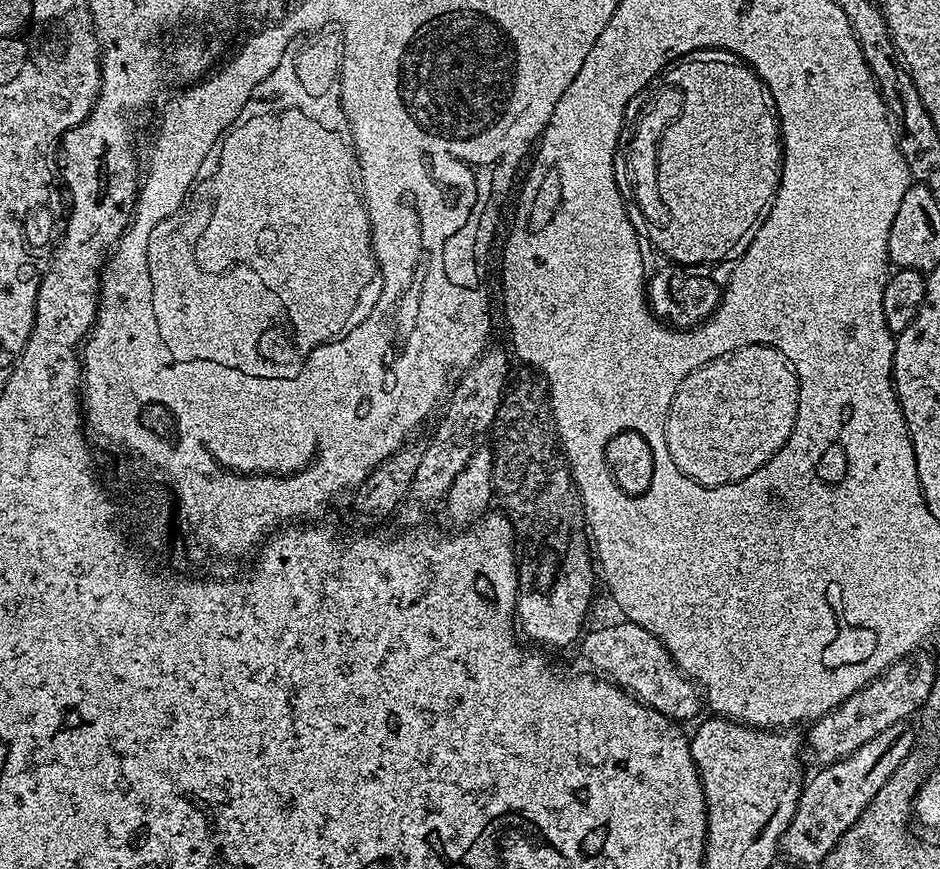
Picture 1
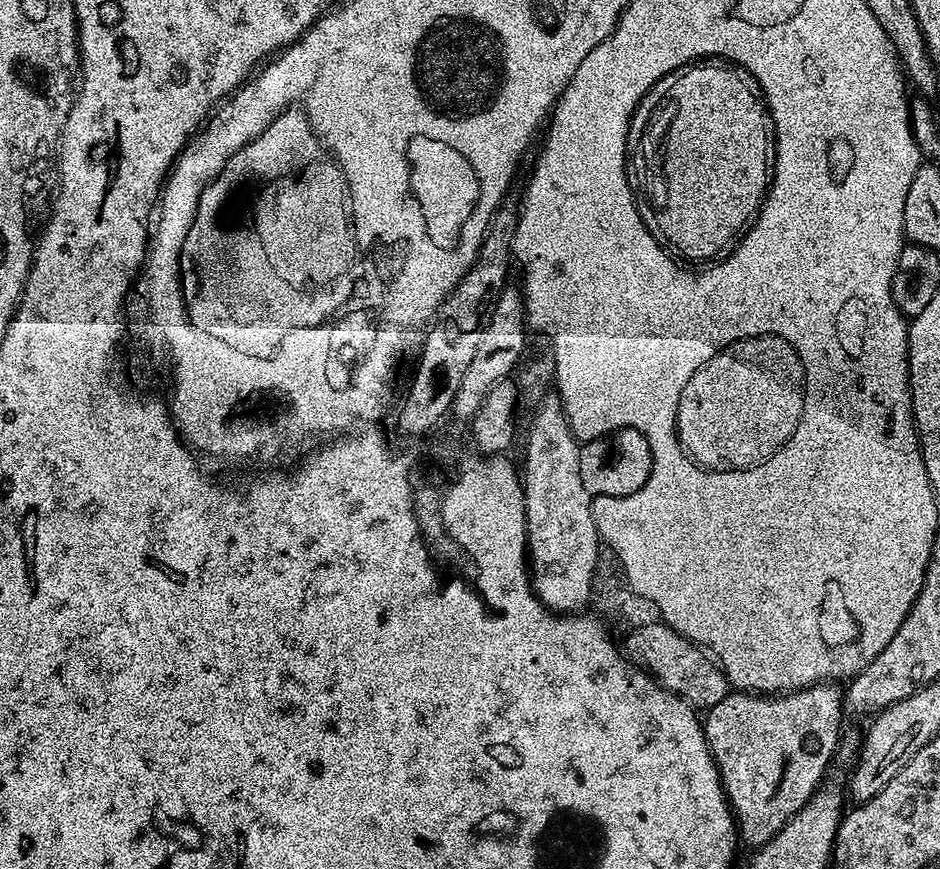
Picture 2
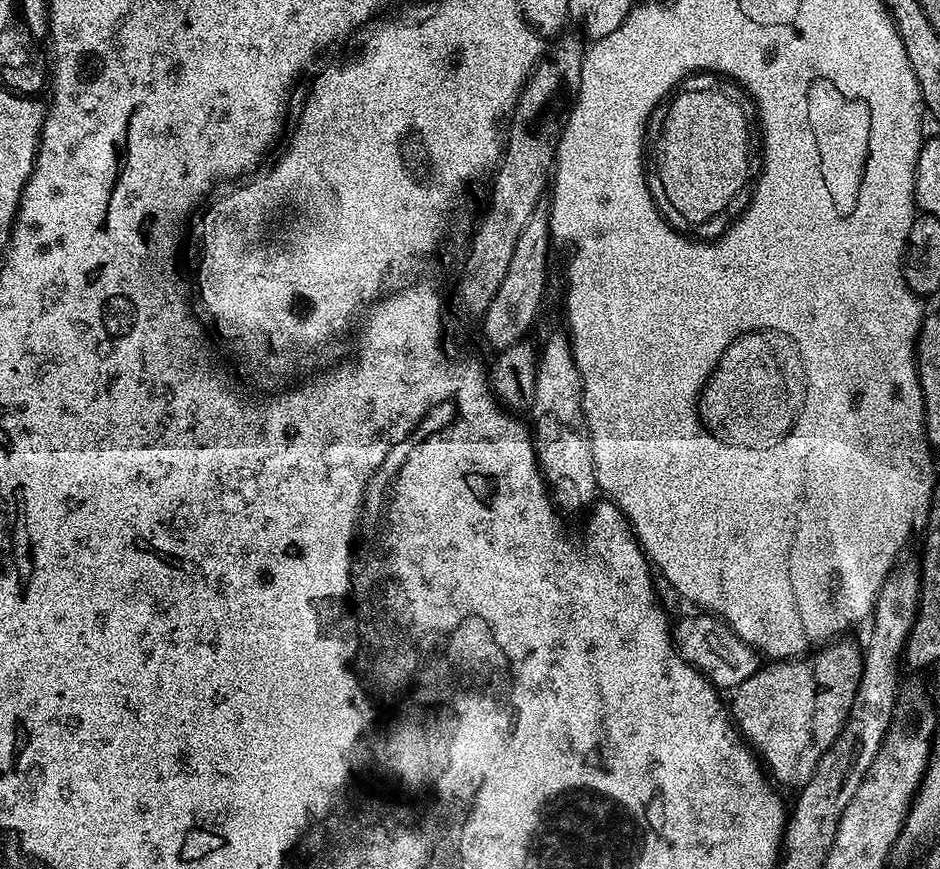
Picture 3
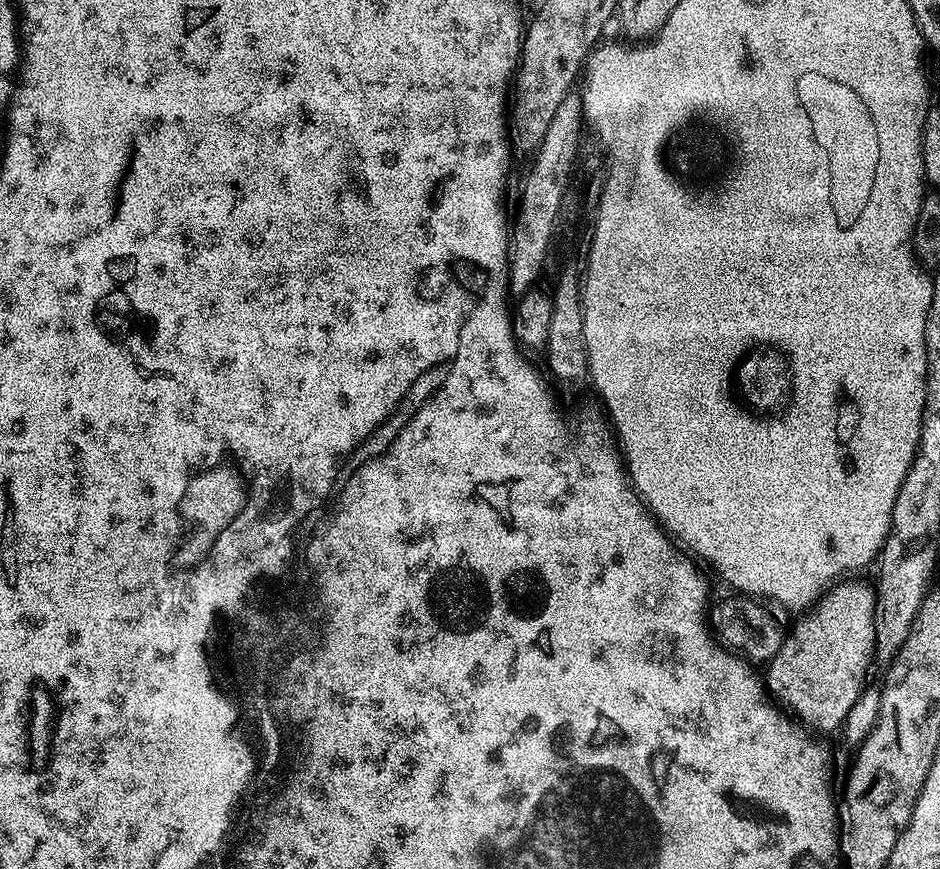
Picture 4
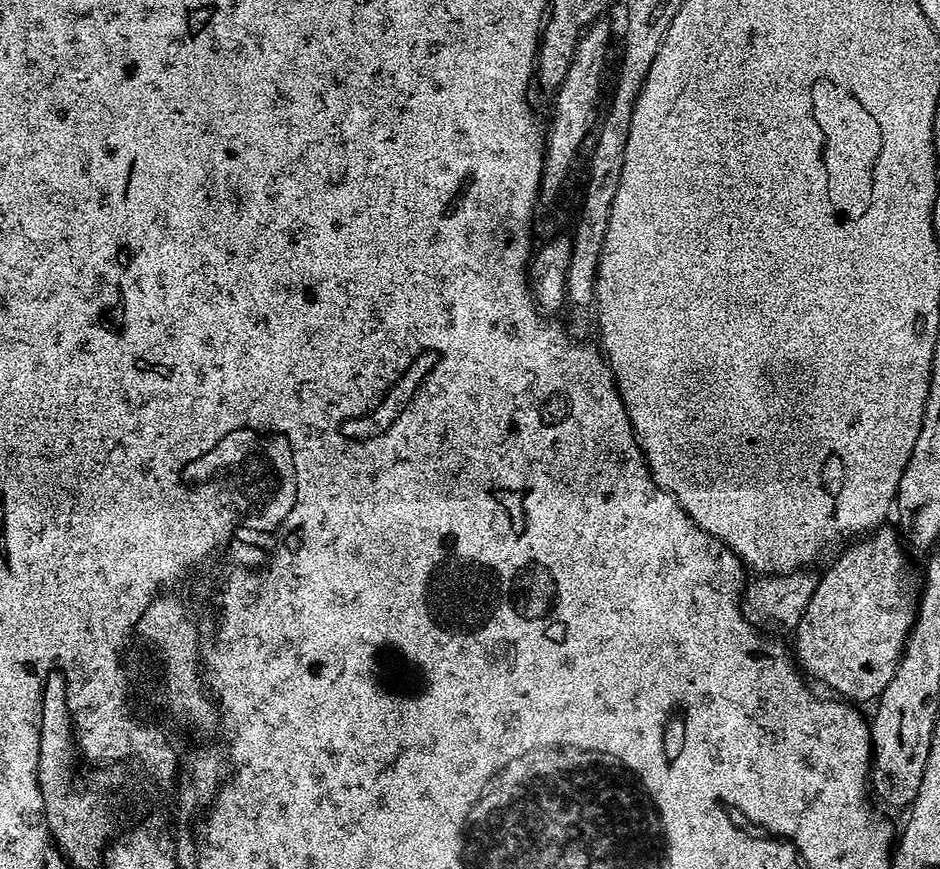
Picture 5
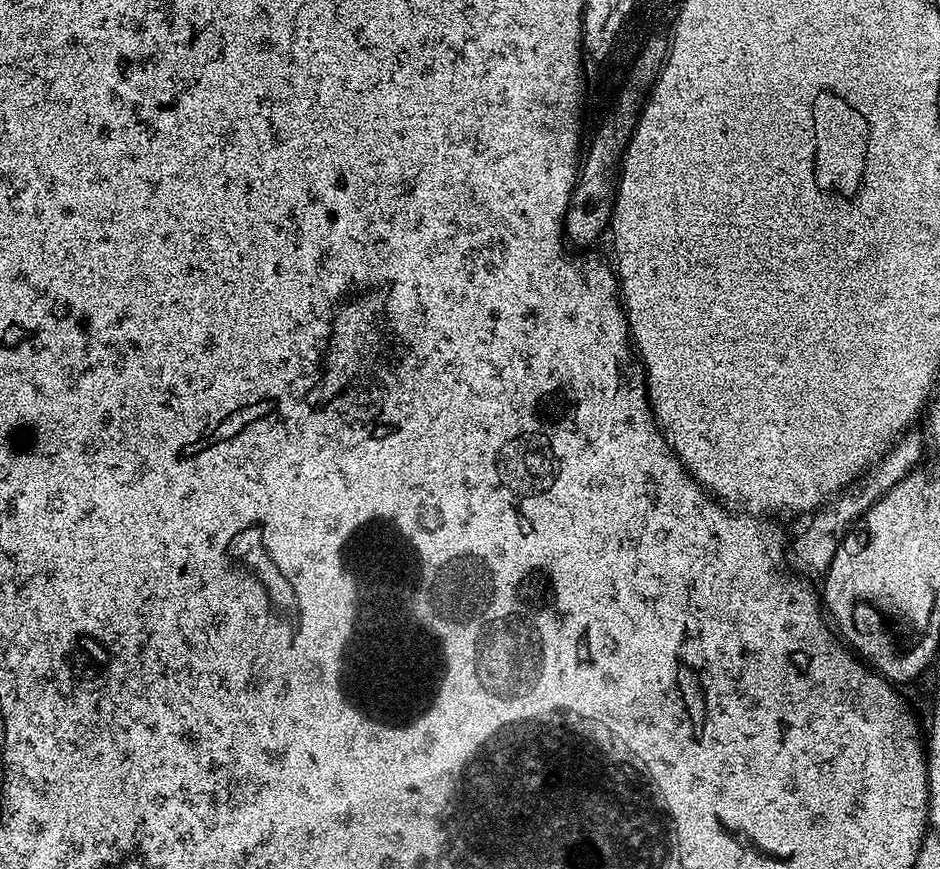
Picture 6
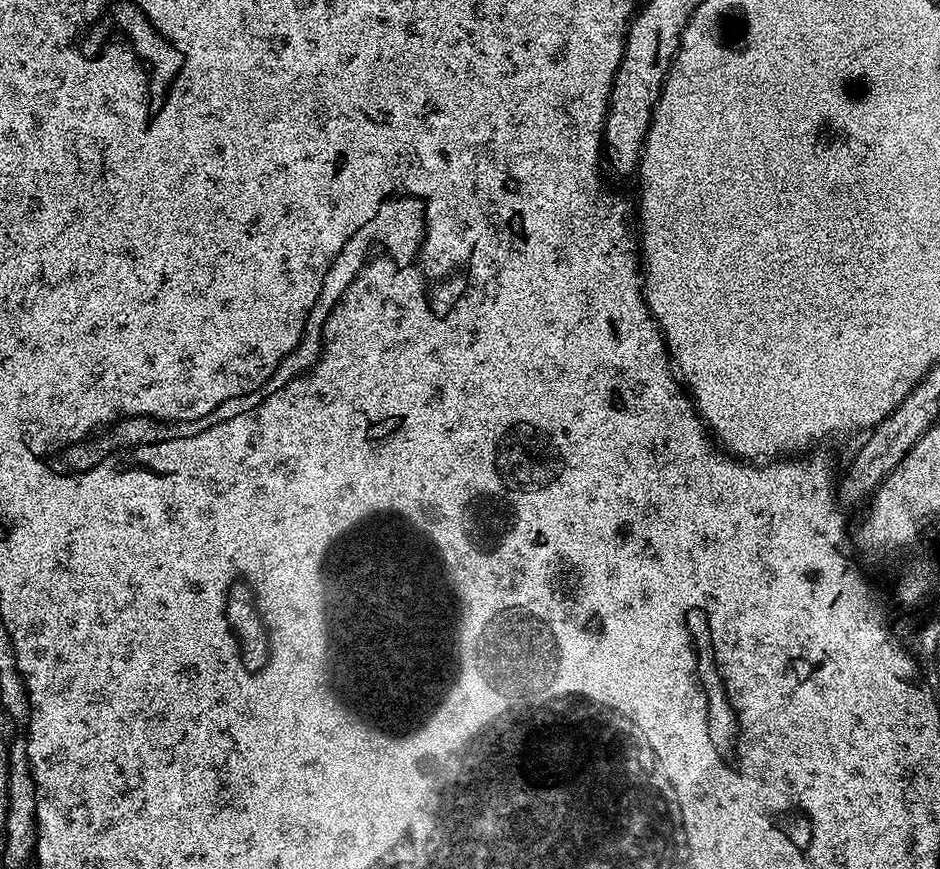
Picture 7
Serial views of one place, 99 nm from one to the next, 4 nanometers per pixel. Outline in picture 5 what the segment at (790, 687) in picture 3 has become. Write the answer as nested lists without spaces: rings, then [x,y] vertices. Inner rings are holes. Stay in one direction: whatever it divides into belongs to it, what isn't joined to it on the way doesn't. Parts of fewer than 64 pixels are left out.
[[[881,526],[857,539],[816,581],[816,589],[794,629],[794,659],[805,677],[829,688],[829,693],[849,702],[875,701],[890,686],[894,670],[912,633],[918,605],[917,593],[908,577],[905,545],[895,527]]]

